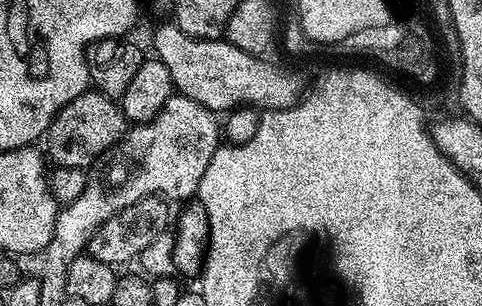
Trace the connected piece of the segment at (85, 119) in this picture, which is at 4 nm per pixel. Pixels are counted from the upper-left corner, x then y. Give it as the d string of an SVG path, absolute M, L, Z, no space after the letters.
M89 88L79 94L70 104L66 104L54 116L48 125L46 154L53 158L56 166L69 166L84 170L91 162L96 162L124 134L126 119L119 105L113 99L107 98L95 88Z

